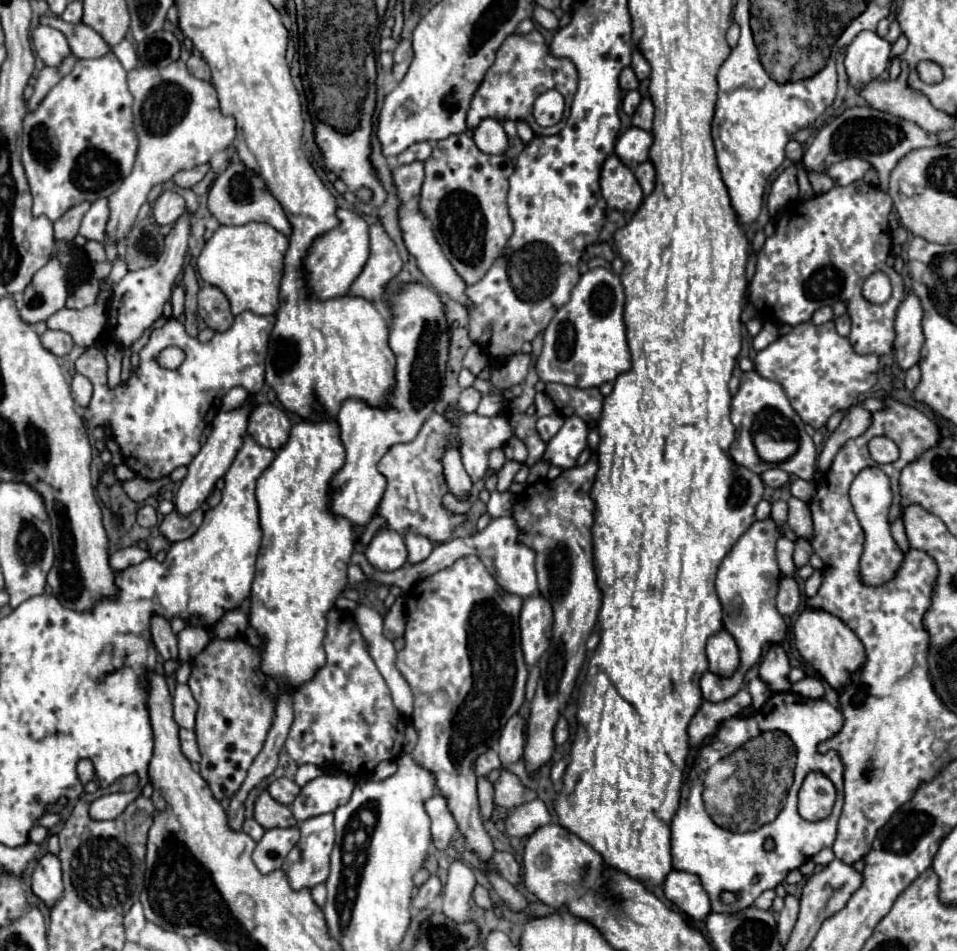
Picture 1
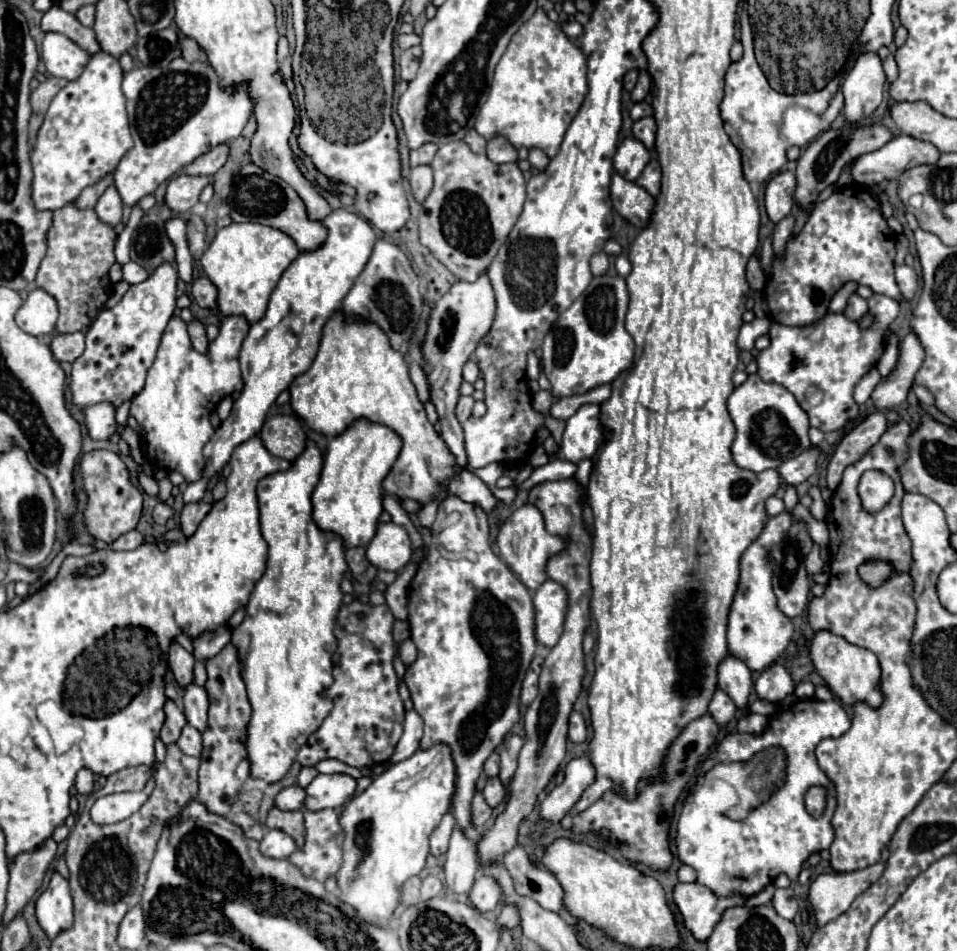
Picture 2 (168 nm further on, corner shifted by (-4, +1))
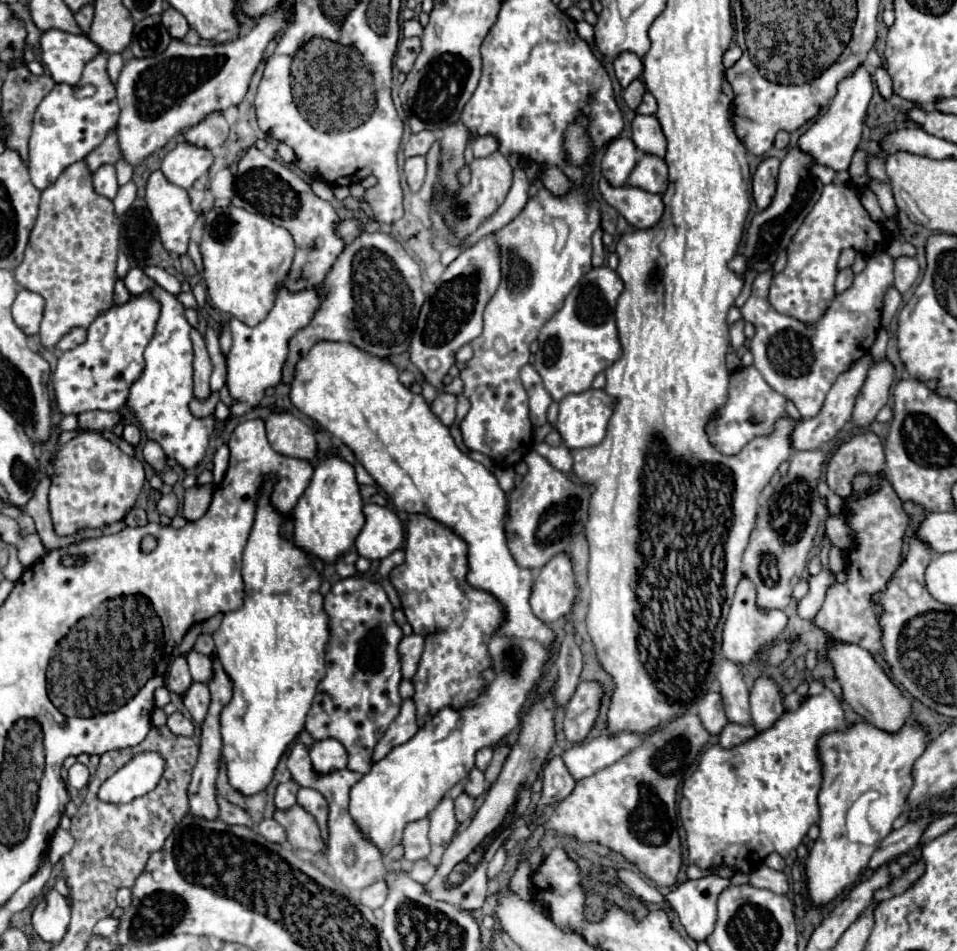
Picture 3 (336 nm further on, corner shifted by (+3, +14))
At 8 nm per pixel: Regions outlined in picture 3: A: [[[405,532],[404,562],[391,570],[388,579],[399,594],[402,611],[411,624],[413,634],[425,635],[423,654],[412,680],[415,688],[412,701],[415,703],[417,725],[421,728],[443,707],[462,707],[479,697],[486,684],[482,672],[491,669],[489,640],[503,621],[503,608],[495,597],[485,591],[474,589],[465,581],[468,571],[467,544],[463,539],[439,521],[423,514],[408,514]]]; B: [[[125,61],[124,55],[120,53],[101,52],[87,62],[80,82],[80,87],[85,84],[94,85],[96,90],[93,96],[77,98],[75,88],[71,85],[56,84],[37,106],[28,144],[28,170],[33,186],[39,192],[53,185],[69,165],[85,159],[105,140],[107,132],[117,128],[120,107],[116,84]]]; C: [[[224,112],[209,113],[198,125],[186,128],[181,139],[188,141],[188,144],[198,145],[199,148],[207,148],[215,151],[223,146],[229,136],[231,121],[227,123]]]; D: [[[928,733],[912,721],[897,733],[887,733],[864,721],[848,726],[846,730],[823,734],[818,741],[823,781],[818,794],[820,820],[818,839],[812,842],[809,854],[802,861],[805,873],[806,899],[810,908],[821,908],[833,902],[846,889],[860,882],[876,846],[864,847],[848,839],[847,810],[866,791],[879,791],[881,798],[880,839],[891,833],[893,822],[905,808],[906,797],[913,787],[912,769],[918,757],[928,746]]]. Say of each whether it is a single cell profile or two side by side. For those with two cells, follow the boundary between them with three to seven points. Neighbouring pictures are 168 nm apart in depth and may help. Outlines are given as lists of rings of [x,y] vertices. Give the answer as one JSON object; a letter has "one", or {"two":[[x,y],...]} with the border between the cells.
{"A":"one","B":{"two":[[108,54],[106,56],[106,72],[108,78],[115,85]]},"C":"one","D":"one"}

